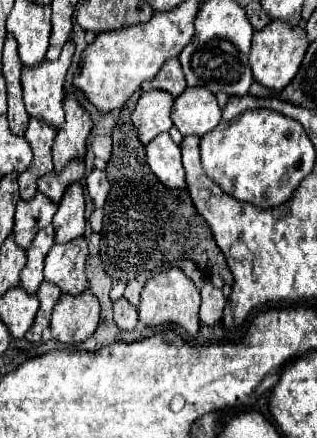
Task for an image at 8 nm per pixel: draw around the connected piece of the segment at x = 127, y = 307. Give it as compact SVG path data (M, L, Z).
M120 297L114 301L114 321L122 331L132 331L138 325L138 309Z

